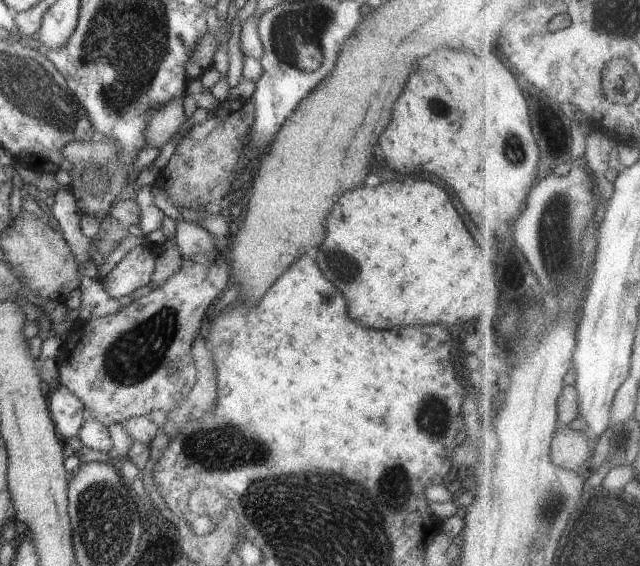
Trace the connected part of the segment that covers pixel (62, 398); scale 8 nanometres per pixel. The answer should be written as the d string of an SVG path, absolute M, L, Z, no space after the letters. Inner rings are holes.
M62 383L53 391L47 391L48 408L58 436L65 440L77 436L85 423L83 402Z

